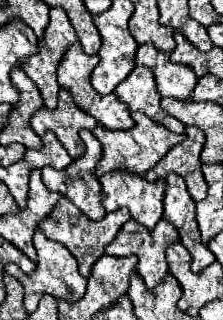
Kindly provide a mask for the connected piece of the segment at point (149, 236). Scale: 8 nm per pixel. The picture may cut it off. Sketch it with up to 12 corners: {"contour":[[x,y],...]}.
{"contour":[[134,219],[106,247],[136,255],[136,271],[152,289],[168,275],[166,247],[178,231],[160,219],[152,231]]}

